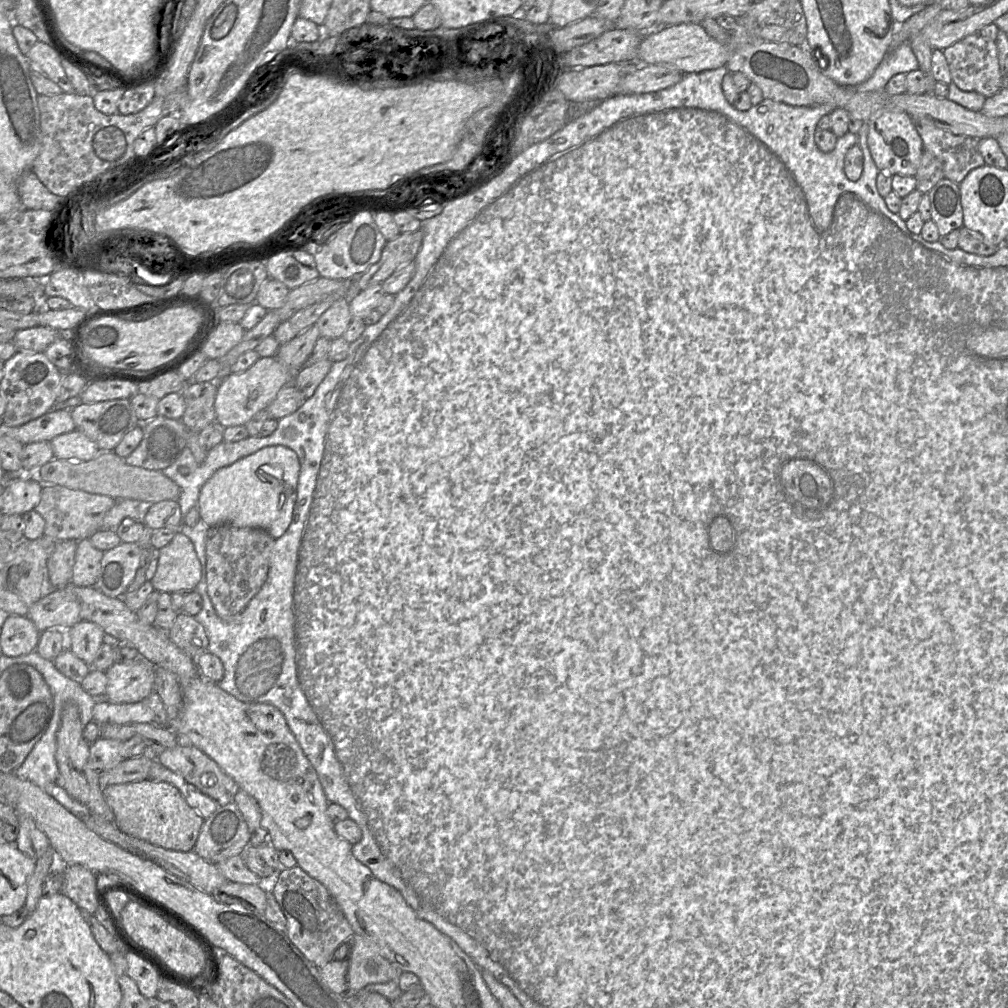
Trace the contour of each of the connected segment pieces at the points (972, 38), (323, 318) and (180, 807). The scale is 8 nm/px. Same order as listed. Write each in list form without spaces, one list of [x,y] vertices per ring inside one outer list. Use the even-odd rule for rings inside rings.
[[[979,33],[969,35],[943,50],[952,82],[962,91],[977,92],[985,98],[995,95],[1003,87],[996,41]]]
[[[349,299],[336,300],[317,320],[320,336],[333,340],[342,337],[352,320]]]
[[[143,780],[124,784],[113,784],[103,789],[103,796],[114,814],[114,823],[124,833],[145,840],[168,850],[193,851],[204,819],[191,808],[179,790],[167,783]]]

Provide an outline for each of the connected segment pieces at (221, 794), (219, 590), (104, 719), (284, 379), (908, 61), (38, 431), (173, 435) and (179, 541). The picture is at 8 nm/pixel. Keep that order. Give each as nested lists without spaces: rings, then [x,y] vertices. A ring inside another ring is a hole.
[[[193,745],[168,748],[156,759],[219,805],[234,802],[239,789],[236,782],[225,774],[215,761]]]
[[[231,524],[209,527],[206,534],[207,592],[217,615],[223,620],[237,618],[265,583],[274,541],[269,533],[258,528],[240,528]]]
[[[105,698],[98,700],[93,707],[93,721],[101,725],[104,723],[131,724],[152,723],[154,714],[149,706],[143,702],[115,704]]]
[[[260,357],[251,367],[240,373],[230,373],[216,380],[218,387],[214,401],[216,421],[224,427],[245,425],[257,412],[266,409],[280,389],[293,383],[295,373],[276,357]]]
[[[902,43],[888,51],[874,71],[872,80],[863,87],[873,87],[873,91],[881,91],[894,75],[907,74],[917,69],[919,69],[919,63],[909,43]]]
[[[52,409],[46,414],[13,428],[14,437],[23,445],[51,441],[60,434],[75,430],[70,410]]]
[[[161,415],[140,424],[142,440],[125,458],[126,463],[149,470],[167,468],[187,445],[186,426],[180,419]]]
[[[178,531],[168,545],[158,551],[158,566],[151,579],[155,591],[194,591],[201,579],[201,564],[192,541]]]

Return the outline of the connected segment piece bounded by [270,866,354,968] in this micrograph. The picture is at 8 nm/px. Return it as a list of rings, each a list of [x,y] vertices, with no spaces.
[[[300,867],[282,869],[270,882],[279,907],[286,918],[286,931],[292,944],[316,967],[332,960],[336,949],[354,932],[328,890]]]

